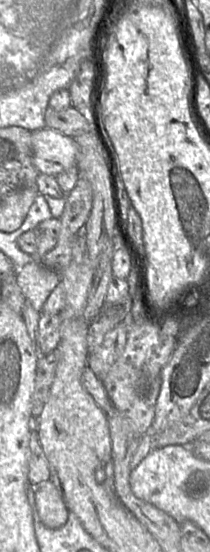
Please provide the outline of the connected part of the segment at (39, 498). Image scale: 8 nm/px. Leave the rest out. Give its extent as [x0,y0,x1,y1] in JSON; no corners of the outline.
[35,481,69,529]

